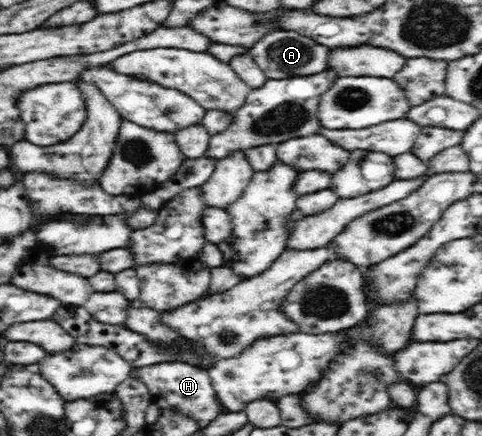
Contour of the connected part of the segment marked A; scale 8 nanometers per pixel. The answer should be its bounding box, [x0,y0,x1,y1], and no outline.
[249,30,329,79]

